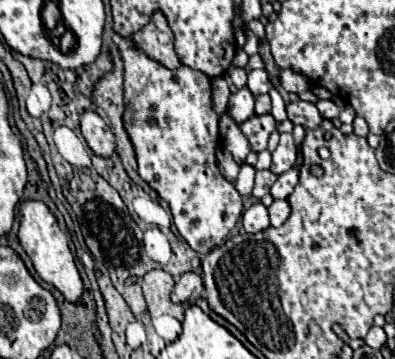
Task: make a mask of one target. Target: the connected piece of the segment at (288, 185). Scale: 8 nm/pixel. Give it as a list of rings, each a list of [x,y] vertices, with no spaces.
[[[298,161],[290,171],[286,171],[284,175],[278,177],[278,181],[272,185],[270,195],[274,199],[288,199],[288,195],[294,191],[294,185],[298,183],[298,167],[302,161]]]

